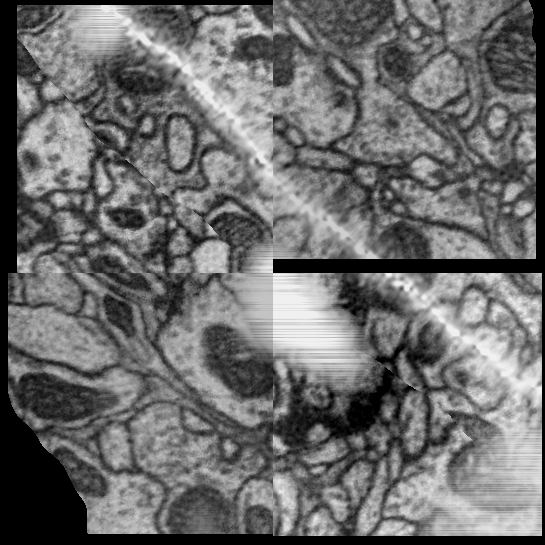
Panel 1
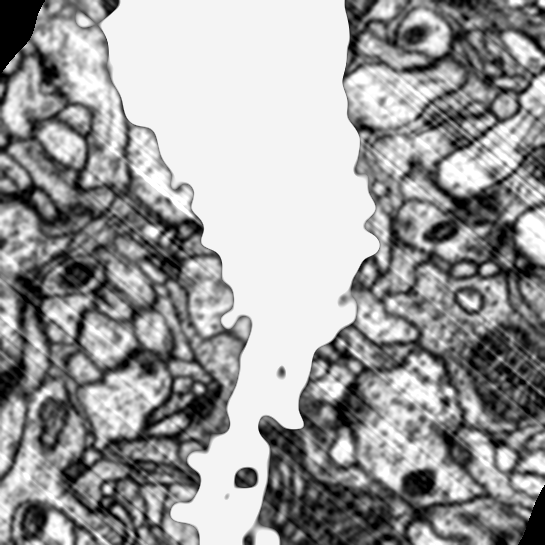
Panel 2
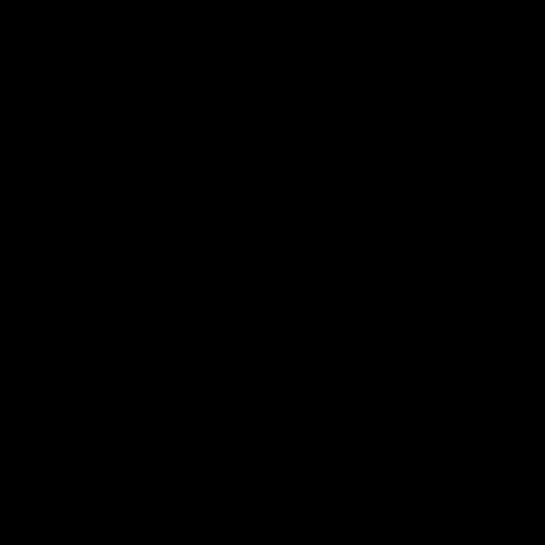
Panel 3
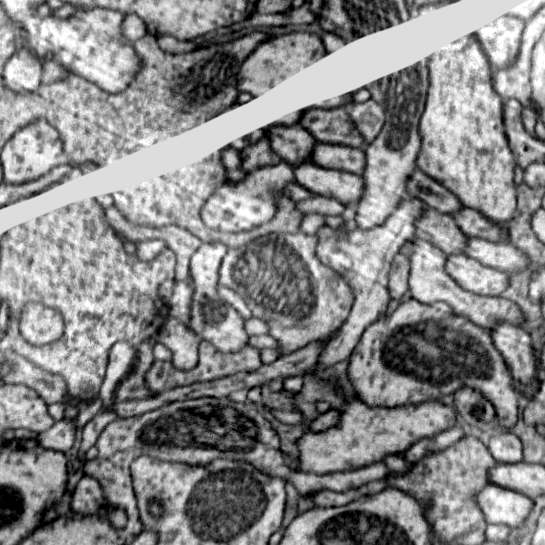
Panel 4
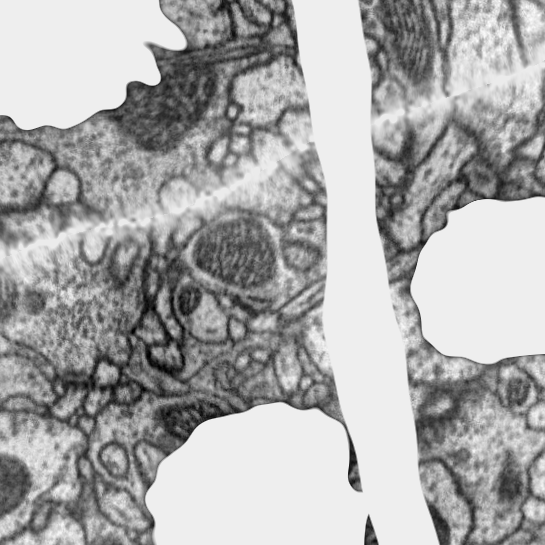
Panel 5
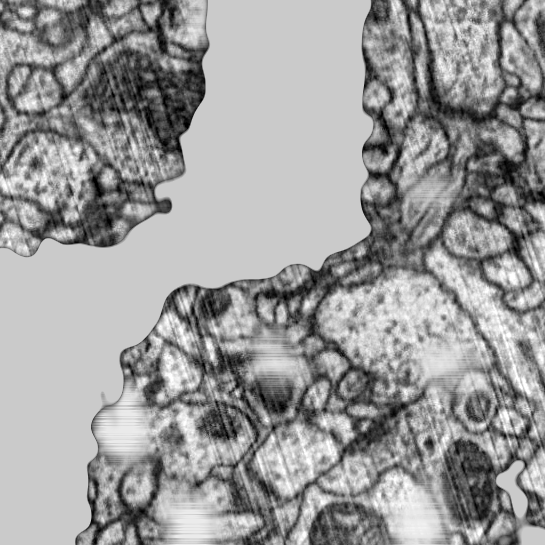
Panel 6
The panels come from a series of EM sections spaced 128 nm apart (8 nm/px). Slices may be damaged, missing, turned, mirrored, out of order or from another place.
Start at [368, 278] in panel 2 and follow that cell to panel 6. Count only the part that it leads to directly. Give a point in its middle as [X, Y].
[183, 302]

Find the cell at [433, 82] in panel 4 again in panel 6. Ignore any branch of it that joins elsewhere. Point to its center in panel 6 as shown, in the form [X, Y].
[462, 4]

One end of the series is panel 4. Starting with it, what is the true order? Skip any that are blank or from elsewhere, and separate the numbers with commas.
4, 5, 6, 2, 1

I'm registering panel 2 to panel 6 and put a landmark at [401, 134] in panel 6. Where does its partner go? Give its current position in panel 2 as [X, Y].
[92, 327]

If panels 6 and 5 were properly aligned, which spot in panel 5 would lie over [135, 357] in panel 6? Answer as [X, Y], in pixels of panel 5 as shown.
[128, 357]

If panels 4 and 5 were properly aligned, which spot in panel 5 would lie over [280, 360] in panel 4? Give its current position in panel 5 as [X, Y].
[245, 344]

